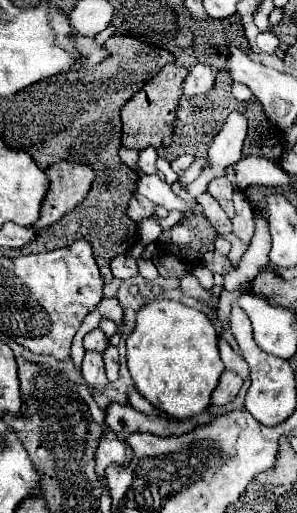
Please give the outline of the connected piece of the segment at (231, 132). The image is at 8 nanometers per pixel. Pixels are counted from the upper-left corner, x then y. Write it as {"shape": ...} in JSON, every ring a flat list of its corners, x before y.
{"shape":[[230,113,222,131,214,137,214,143,208,149,204,173,187,187,188,194,198,197,205,193,210,181,224,175,224,169,228,165,240,161,246,133,248,133,246,117,242,113]]}

